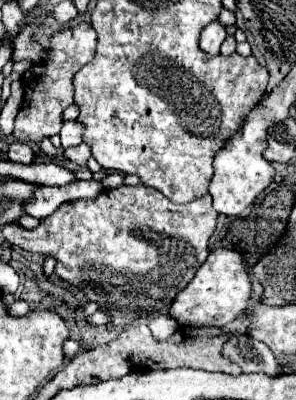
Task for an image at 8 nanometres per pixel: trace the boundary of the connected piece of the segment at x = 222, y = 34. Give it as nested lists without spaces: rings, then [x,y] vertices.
[[[216,19],[212,23],[208,23],[208,27],[204,27],[202,35],[200,35],[200,47],[210,53],[210,55],[216,55],[220,53],[220,45],[224,43],[226,39],[226,27]]]

